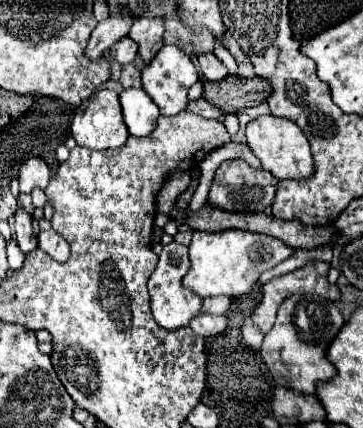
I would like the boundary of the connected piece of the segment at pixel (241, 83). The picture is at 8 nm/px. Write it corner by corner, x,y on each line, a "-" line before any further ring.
228,75
222,81
204,85
204,99
224,113
238,113
246,107
260,105
272,93
272,85
262,77
244,79
240,75

